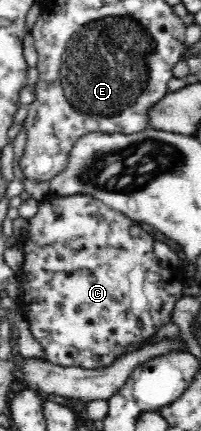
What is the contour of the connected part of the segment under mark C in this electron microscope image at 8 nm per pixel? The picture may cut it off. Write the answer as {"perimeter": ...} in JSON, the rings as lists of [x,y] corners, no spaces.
{"perimeter":[[[71,194],[69,197],[58,196],[49,205],[46,200],[40,201],[40,208],[34,216],[22,223],[18,235],[20,237],[19,247],[22,249],[24,260],[19,268],[18,279],[20,294],[16,297],[32,336],[40,343],[43,350],[43,358],[56,366],[74,366],[90,370],[101,369],[110,366],[119,356],[126,352],[128,346],[134,346],[138,342],[146,342],[168,322],[172,322],[172,310],[180,298],[184,296],[185,280],[178,270],[163,266],[154,254],[154,241],[150,231],[143,230],[138,222],[128,218],[124,213],[116,209],[110,209],[102,200],[91,196],[91,194]]]}

